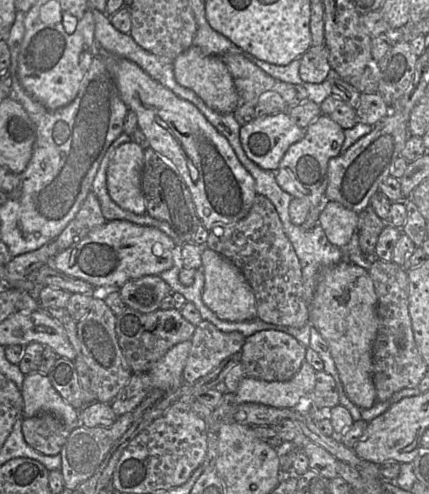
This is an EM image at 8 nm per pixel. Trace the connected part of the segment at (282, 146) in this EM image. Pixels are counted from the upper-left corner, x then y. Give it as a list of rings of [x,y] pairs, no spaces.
[[[287,112],[255,118],[240,128],[240,142],[245,154],[266,171],[277,171],[288,148],[304,137],[305,129],[298,127]]]

